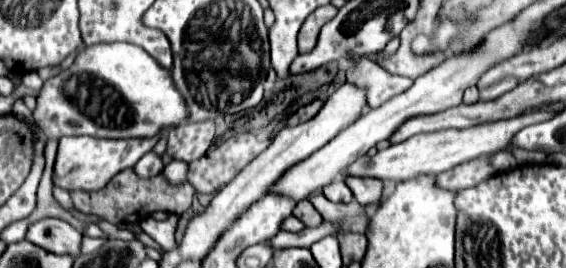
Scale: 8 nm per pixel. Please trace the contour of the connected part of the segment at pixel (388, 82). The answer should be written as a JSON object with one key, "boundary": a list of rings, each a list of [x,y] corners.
{"boundary":[[[365,58],[359,64],[351,62],[347,66],[347,80],[367,88],[367,102],[371,108],[381,106],[391,96],[405,92],[413,84],[411,78],[389,74],[387,70],[375,66],[373,62],[369,62]]]}

